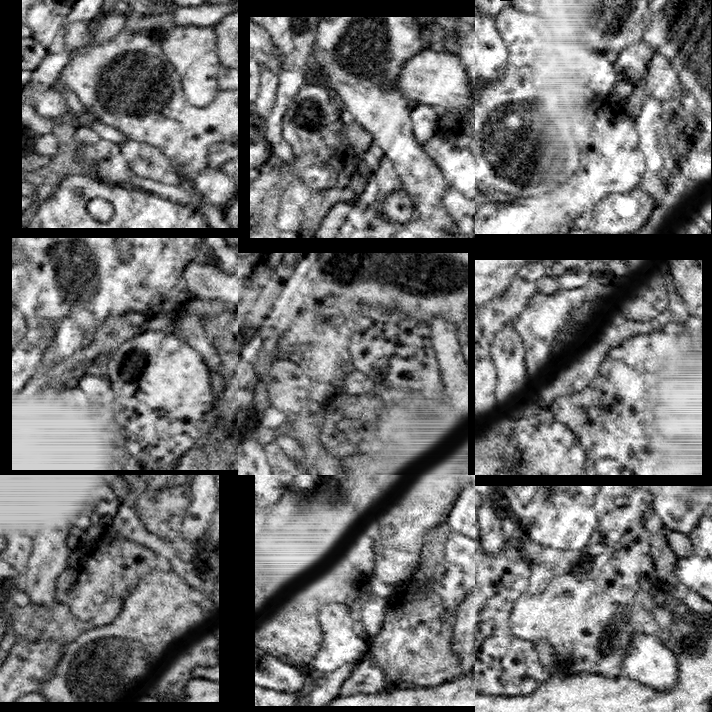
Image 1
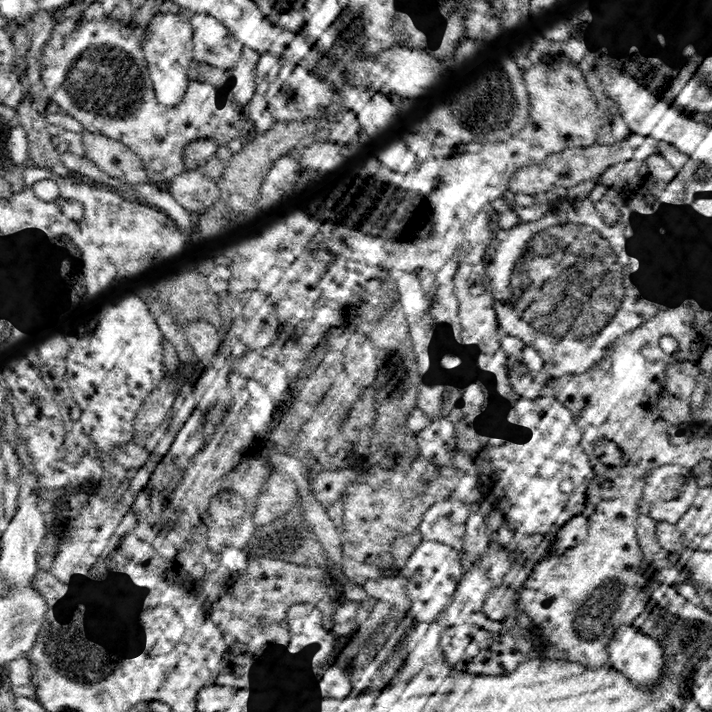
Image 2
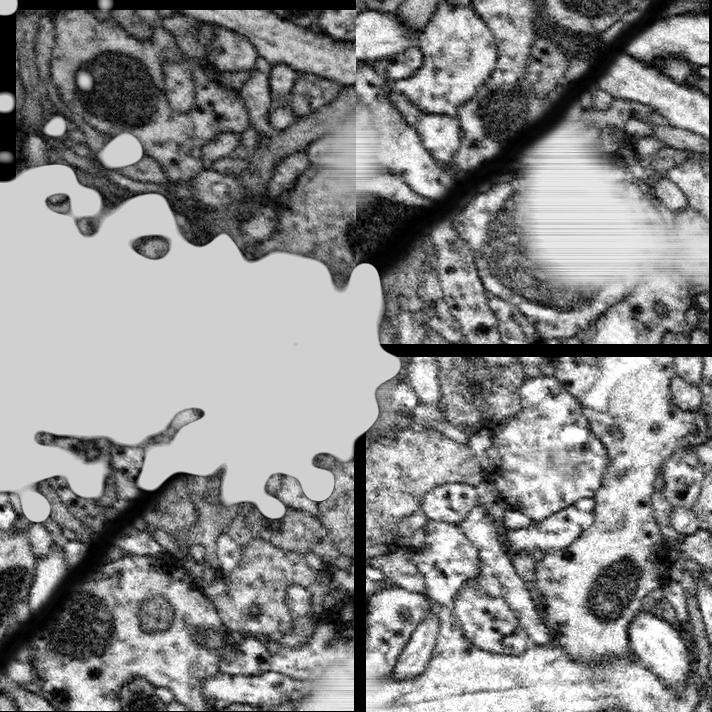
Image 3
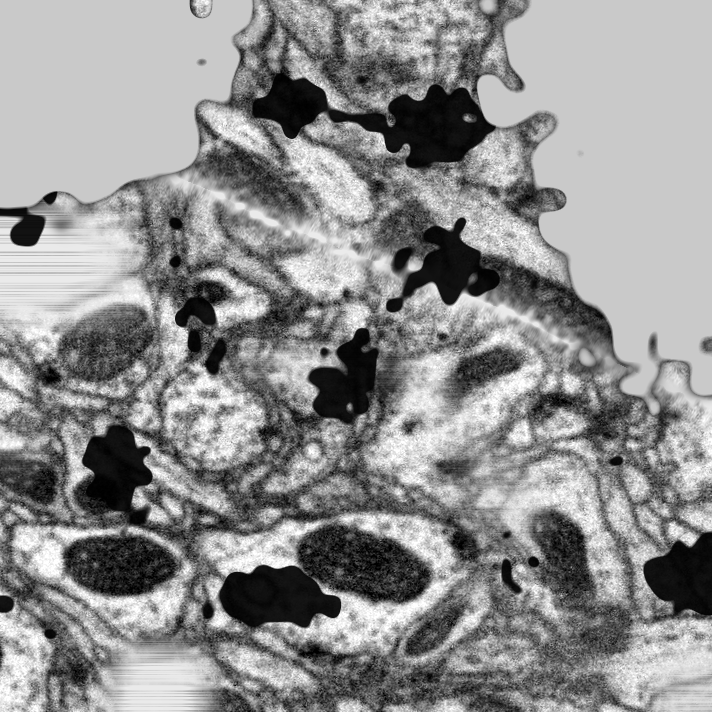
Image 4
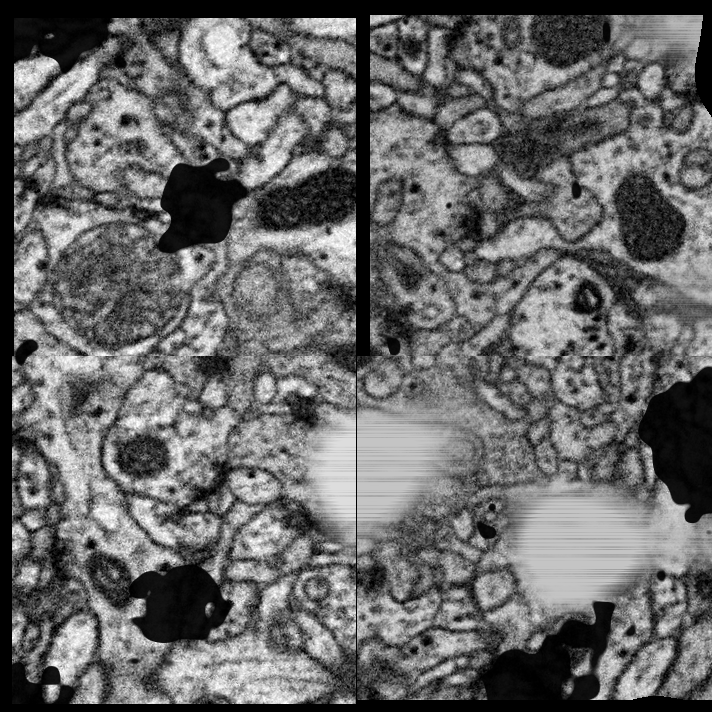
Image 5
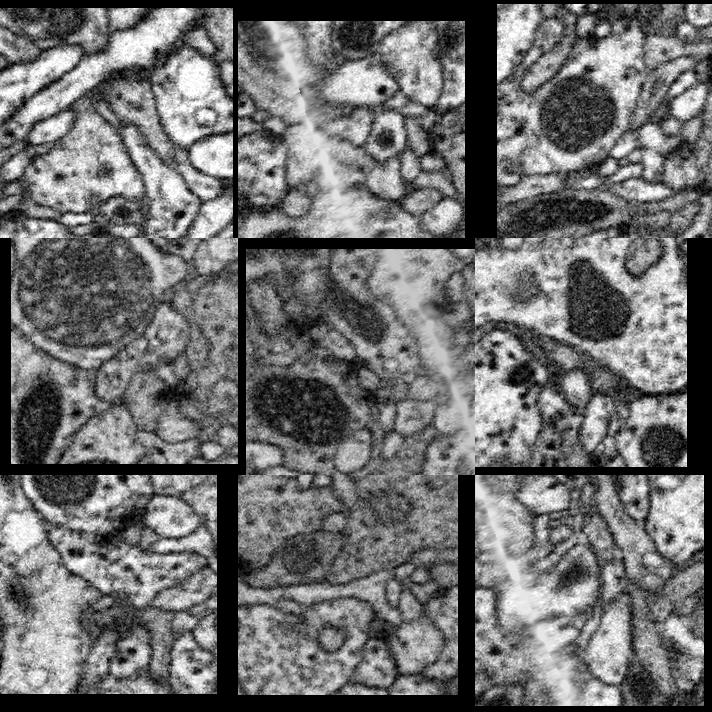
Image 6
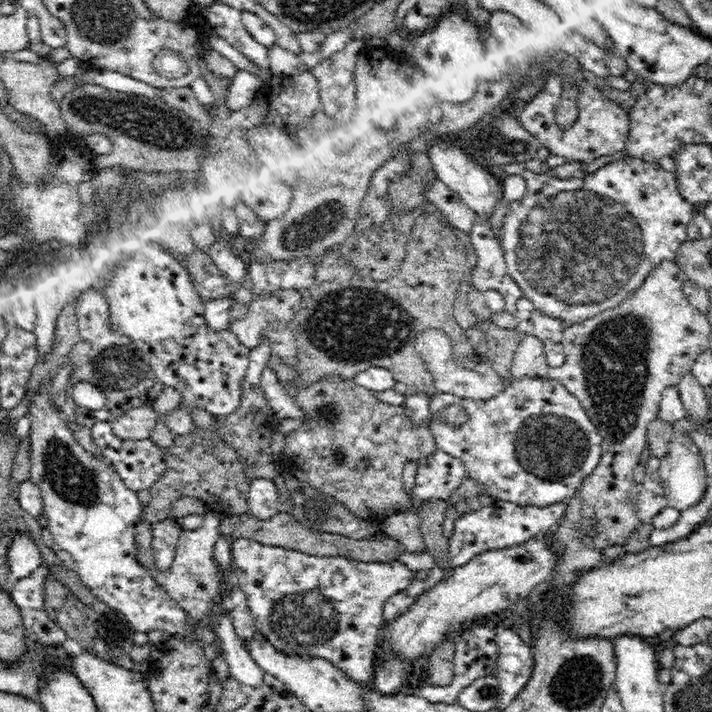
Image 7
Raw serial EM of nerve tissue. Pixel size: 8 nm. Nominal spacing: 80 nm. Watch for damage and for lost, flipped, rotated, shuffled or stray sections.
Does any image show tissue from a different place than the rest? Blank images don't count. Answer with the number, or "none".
4

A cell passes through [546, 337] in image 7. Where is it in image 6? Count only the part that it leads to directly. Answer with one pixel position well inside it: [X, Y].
[111, 378]

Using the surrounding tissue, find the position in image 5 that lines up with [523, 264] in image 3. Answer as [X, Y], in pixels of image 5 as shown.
[147, 300]

